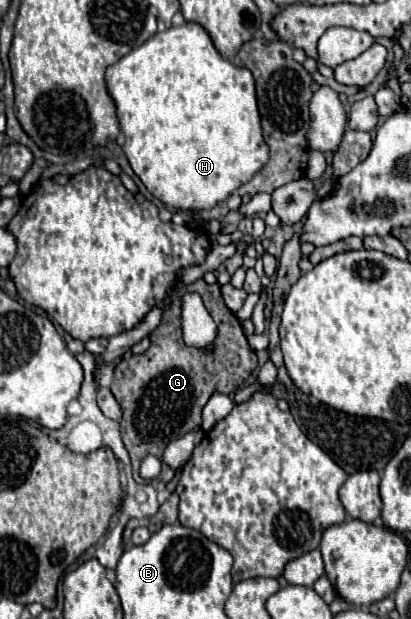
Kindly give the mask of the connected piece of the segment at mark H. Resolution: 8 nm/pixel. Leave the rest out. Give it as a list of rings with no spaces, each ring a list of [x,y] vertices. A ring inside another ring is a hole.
[[[185,23],[153,35],[141,47],[109,65],[105,79],[117,105],[120,129],[125,135],[123,151],[131,169],[147,191],[167,207],[183,211],[213,209],[269,161],[253,75],[245,67],[237,67],[219,55],[209,33],[201,25]]]

